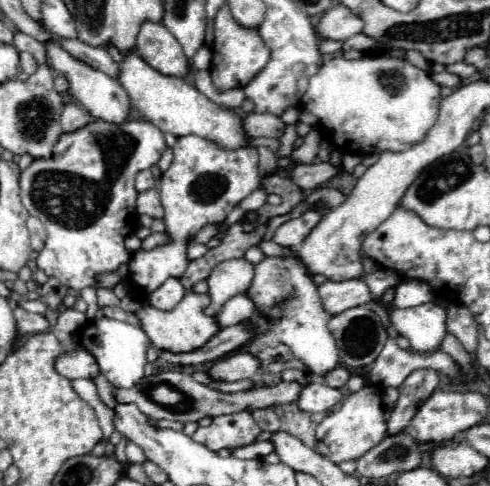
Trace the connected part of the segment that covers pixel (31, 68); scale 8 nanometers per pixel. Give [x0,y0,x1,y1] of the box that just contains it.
[20,52,38,74]

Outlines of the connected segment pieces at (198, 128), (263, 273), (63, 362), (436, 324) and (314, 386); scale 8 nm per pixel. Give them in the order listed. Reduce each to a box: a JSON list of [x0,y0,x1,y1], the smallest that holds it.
[[108,46,248,150],[246,255,338,376],[56,348,100,380],[376,287,446,352],[296,380,342,412]]

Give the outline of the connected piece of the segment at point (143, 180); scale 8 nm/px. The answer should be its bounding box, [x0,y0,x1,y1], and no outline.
[136,170,156,192]

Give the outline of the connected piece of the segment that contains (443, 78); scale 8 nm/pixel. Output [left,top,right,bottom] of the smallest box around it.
[432,72,462,88]

